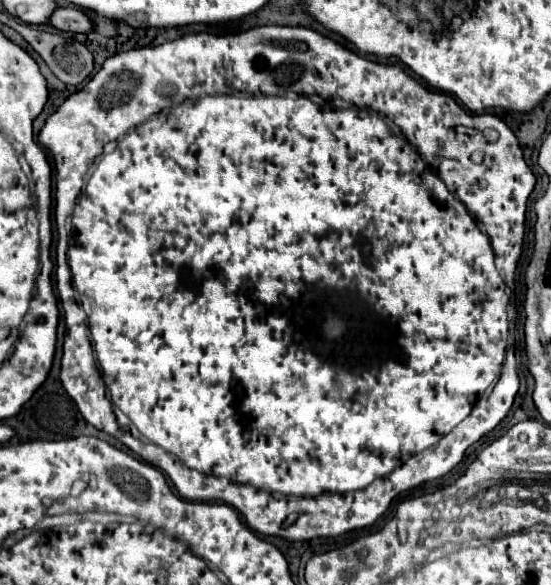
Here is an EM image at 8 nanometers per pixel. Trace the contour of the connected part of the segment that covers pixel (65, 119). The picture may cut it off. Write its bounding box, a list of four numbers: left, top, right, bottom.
[39,25,535,541]

